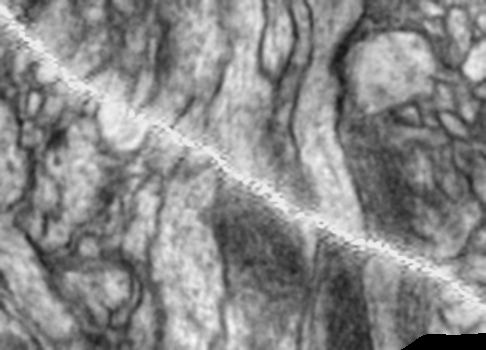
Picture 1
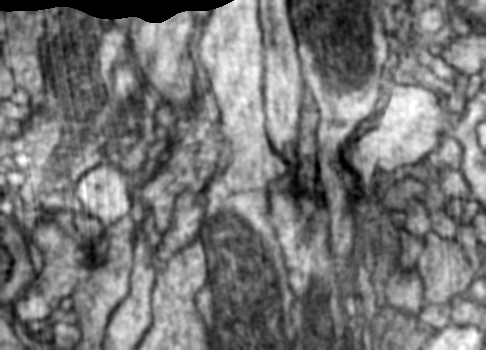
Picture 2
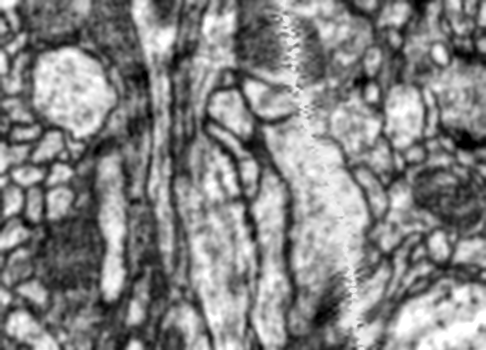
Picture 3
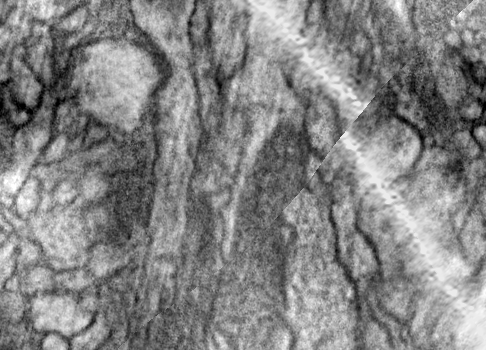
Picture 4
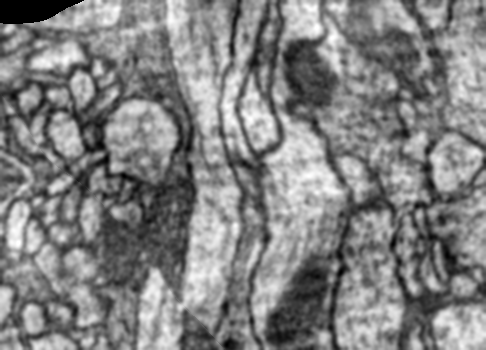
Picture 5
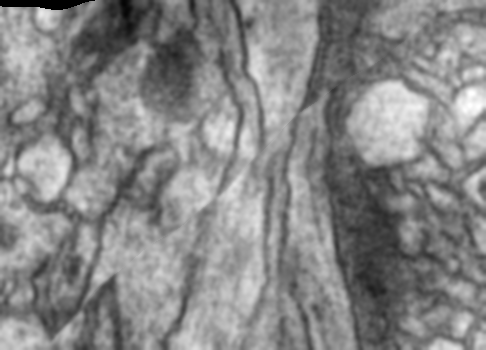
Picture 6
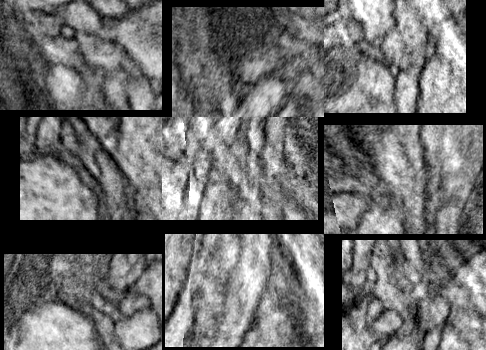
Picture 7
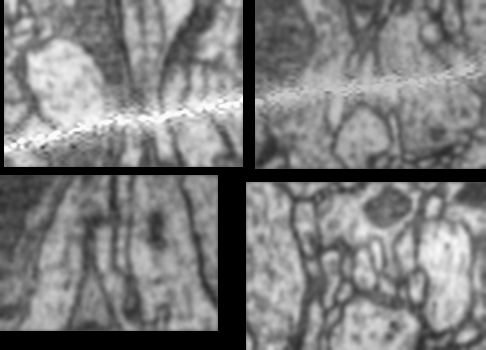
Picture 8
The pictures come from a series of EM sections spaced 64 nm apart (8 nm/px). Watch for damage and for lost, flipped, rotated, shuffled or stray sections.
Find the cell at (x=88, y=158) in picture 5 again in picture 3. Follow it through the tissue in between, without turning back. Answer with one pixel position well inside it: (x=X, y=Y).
(x=20, y=133)

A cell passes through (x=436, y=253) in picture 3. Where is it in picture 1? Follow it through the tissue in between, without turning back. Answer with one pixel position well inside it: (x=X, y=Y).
(x=89, y=248)

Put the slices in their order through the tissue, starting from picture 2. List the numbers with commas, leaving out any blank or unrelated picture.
2, 4, 1, 5, 6, 8, 7, 3

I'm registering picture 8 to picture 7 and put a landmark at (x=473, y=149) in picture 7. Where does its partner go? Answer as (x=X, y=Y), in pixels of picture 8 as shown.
(x=135, y=12)

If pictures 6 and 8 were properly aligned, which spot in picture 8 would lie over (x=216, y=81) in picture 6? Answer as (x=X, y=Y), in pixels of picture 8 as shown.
(x=224, y=27)

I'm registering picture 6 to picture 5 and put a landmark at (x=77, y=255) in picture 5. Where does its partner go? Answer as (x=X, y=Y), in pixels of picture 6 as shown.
(x=416, y=263)

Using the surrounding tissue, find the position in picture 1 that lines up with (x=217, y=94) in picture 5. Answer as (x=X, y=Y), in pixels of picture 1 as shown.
(x=316, y=26)

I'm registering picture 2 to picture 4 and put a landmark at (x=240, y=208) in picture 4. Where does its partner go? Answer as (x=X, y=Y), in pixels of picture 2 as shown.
(x=278, y=294)

